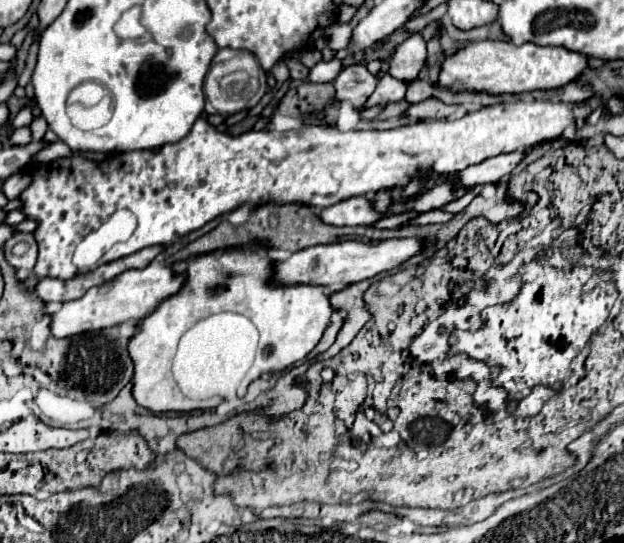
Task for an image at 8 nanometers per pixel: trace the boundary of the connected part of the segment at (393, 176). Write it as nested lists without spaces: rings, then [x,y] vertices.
[[[529,100],[529,102],[513,102],[513,104],[493,104],[493,106],[485,106],[477,112],[469,112],[465,114],[463,118],[459,120],[427,120],[427,122],[417,122],[417,124],[409,124],[409,126],[399,126],[399,128],[393,128],[393,130],[349,130],[349,132],[341,132],[335,124],[301,124],[297,130],[289,130],[289,132],[267,132],[267,130],[249,130],[249,132],[243,132],[239,136],[231,136],[231,134],[223,134],[219,130],[215,130],[215,126],[211,126],[205,118],[199,118],[191,132],[175,142],[175,144],[165,144],[161,150],[137,150],[137,152],[123,152],[123,154],[117,154],[117,156],[111,156],[103,162],[97,162],[97,160],[89,160],[89,158],[83,158],[83,156],[69,156],[69,158],[57,158],[49,164],[43,164],[43,162],[35,162],[31,164],[31,184],[21,192],[19,200],[21,200],[21,212],[27,216],[27,220],[35,220],[37,222],[37,228],[33,232],[37,244],[39,244],[39,258],[37,258],[37,264],[33,268],[33,274],[35,276],[53,276],[53,278],[61,278],[61,280],[69,280],[77,274],[77,268],[73,266],[71,258],[73,258],[73,252],[77,248],[77,244],[95,228],[99,228],[103,222],[107,222],[119,208],[125,208],[125,210],[131,210],[137,218],[137,230],[133,232],[133,238],[129,238],[127,242],[121,242],[121,258],[123,256],[129,256],[129,254],[135,254],[147,246],[155,246],[155,244],[173,244],[177,242],[179,238],[187,236],[189,232],[193,230],[199,230],[203,228],[207,222],[215,220],[217,216],[221,214],[229,214],[231,210],[237,210],[239,206],[259,206],[261,202],[275,202],[275,204],[307,204],[307,206],[315,206],[315,208],[325,208],[329,204],[337,204],[345,198],[351,198],[351,196],[361,196],[361,194],[367,194],[367,192],[377,192],[381,188],[393,188],[393,186],[401,186],[401,184],[407,184],[413,176],[421,176],[421,174],[429,174],[429,170],[433,168],[437,174],[457,174],[461,170],[465,170],[467,166],[471,164],[479,164],[481,160],[487,160],[491,156],[497,156],[501,152],[515,152],[515,150],[531,150],[535,148],[537,144],[541,142],[549,142],[549,140],[555,140],[559,138],[569,126],[575,126],[577,122],[583,122],[591,116],[593,108],[591,104],[587,102],[553,102],[553,100]]]

